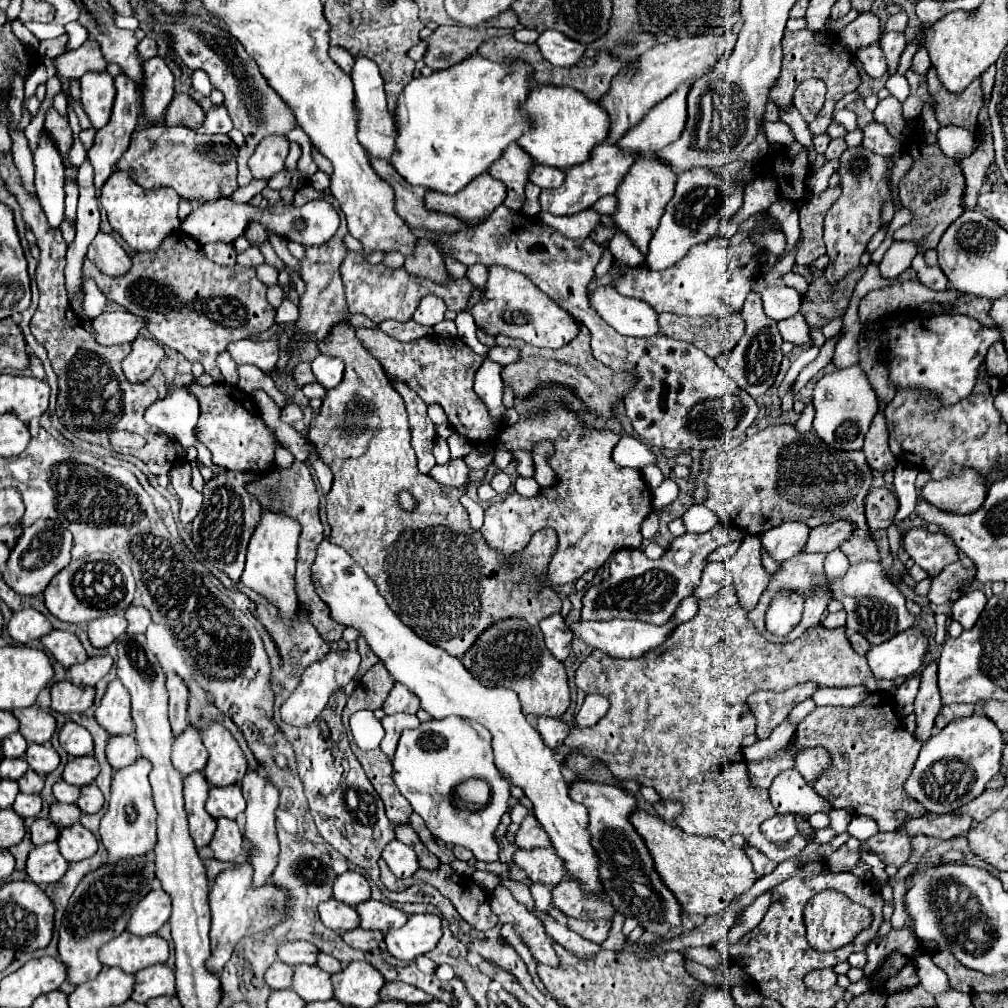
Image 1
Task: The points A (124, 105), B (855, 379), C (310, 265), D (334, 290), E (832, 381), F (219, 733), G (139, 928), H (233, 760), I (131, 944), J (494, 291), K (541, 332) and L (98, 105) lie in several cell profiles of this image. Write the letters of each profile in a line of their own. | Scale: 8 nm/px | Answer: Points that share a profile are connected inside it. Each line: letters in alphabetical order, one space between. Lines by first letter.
A
B E
C D
F H
G
I
J K
L

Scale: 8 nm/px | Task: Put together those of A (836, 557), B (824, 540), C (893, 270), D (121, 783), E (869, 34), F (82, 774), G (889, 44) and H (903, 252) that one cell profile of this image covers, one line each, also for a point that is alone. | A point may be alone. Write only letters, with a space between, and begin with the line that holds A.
A
B
C H
D
E
F
G

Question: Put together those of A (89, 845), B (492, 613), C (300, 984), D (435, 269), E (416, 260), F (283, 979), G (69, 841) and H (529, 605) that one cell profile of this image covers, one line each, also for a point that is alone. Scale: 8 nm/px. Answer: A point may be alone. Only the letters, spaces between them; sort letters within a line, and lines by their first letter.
A G
B H
C
D E
F

